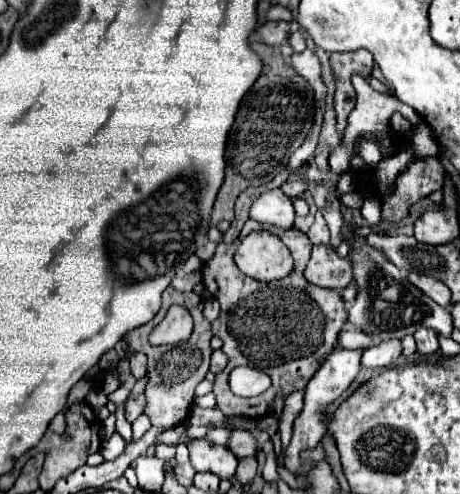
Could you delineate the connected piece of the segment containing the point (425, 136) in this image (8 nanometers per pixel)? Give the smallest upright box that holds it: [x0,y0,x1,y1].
[414,124,438,158]

